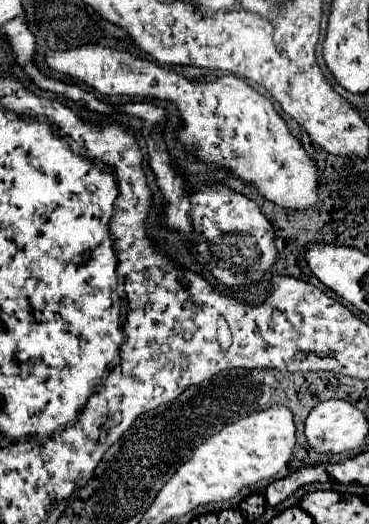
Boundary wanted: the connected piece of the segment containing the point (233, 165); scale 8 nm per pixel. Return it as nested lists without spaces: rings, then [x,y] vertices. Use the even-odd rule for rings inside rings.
[[[83,46],[47,56],[47,66],[107,96],[139,96],[151,100],[167,100],[181,110],[183,128],[177,138],[191,148],[203,162],[227,166],[235,176],[259,188],[267,200],[289,208],[305,210],[317,204],[317,170],[315,162],[291,136],[285,120],[273,110],[271,102],[257,94],[237,76],[223,76],[215,82],[197,84],[177,72],[165,70],[149,60],[133,58],[101,46]]]

